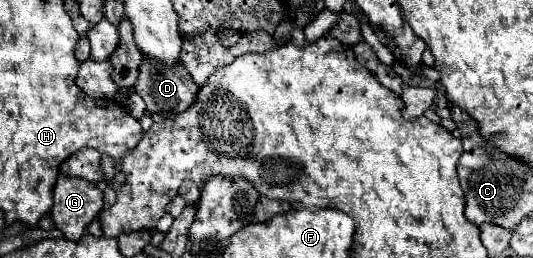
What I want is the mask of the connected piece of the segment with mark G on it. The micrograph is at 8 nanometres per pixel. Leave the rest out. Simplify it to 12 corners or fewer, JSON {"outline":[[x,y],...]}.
{"outline":[[59,174],[51,218],[77,242],[101,212],[95,184]]}

